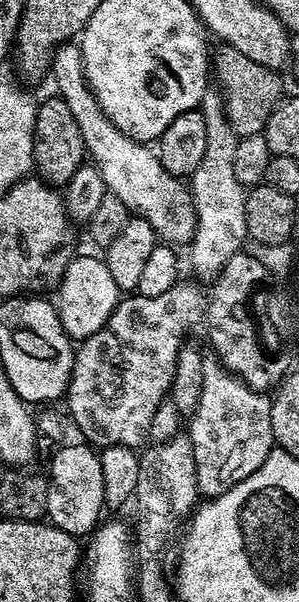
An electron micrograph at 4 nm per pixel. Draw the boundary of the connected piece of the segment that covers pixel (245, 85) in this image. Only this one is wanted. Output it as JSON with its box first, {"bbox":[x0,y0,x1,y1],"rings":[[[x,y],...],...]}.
{"bbox":[210,43,282,137],"rings":[[[217,43],[211,53],[210,68],[214,73],[215,87],[224,99],[224,113],[237,137],[261,135],[270,114],[282,99],[280,80],[276,77],[279,75],[271,68],[258,66],[258,62],[234,50],[234,46],[222,43]]]}

